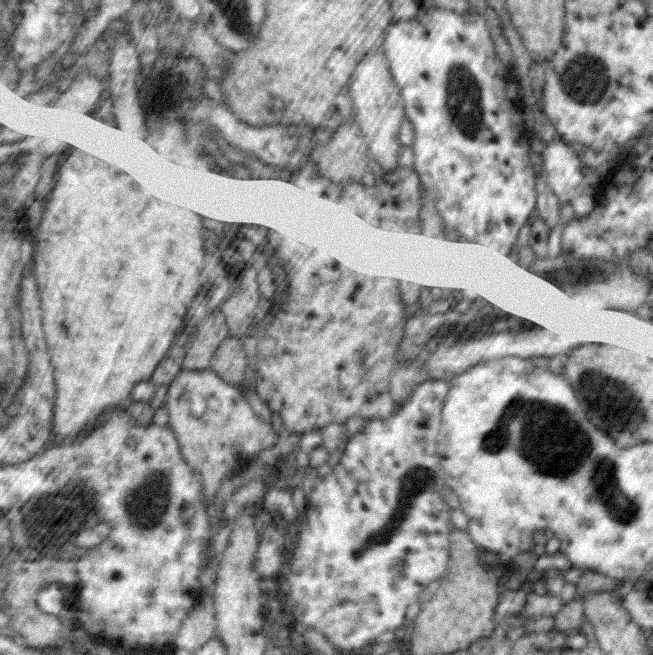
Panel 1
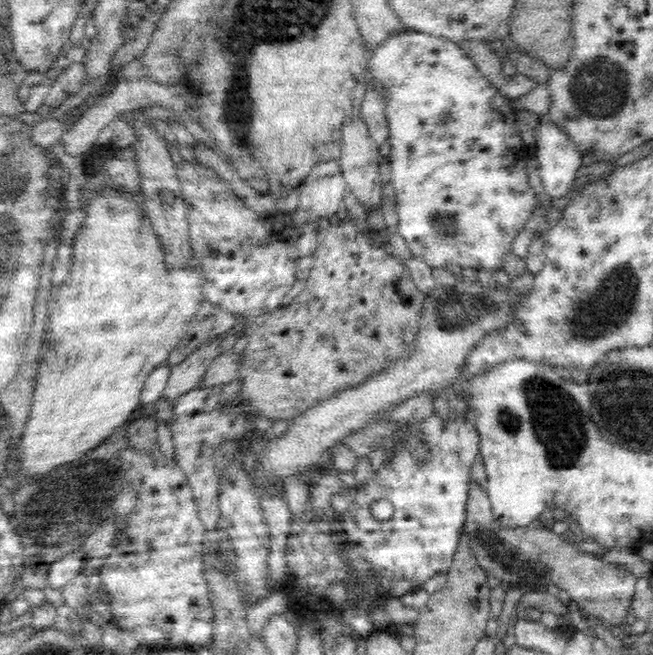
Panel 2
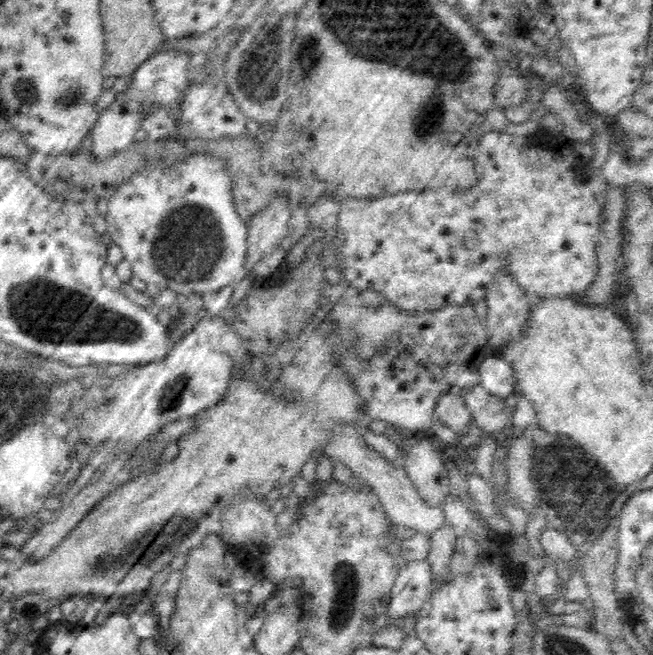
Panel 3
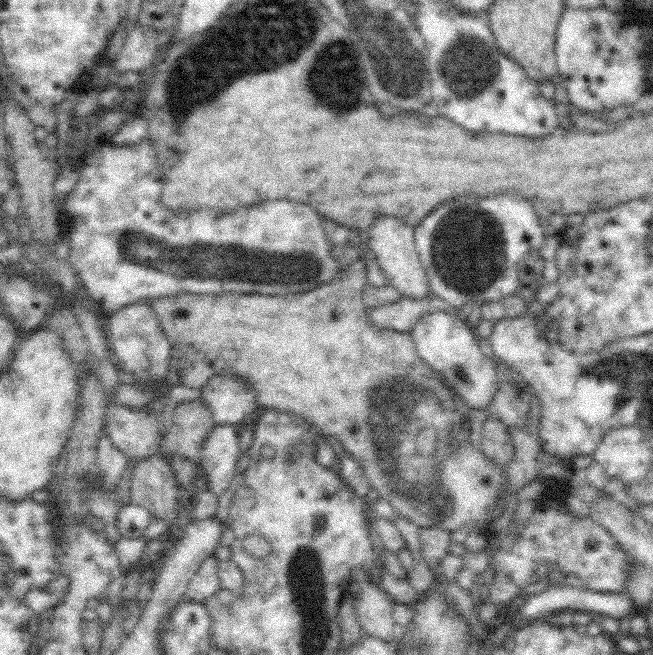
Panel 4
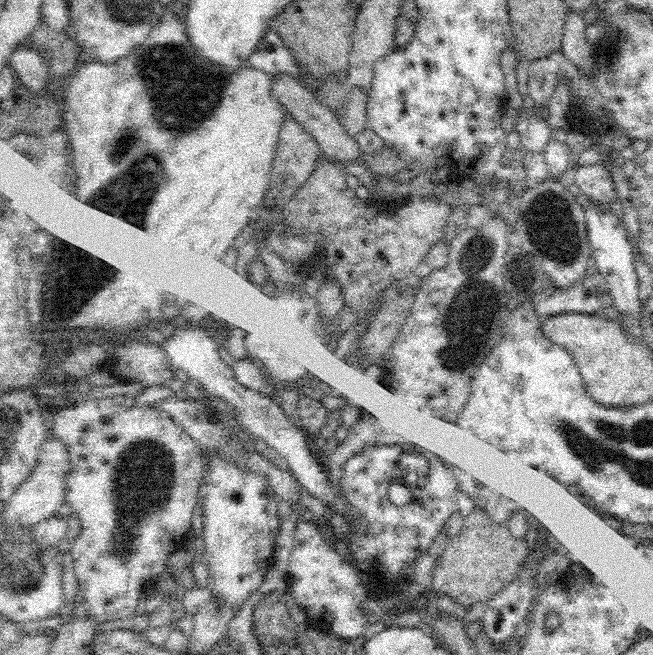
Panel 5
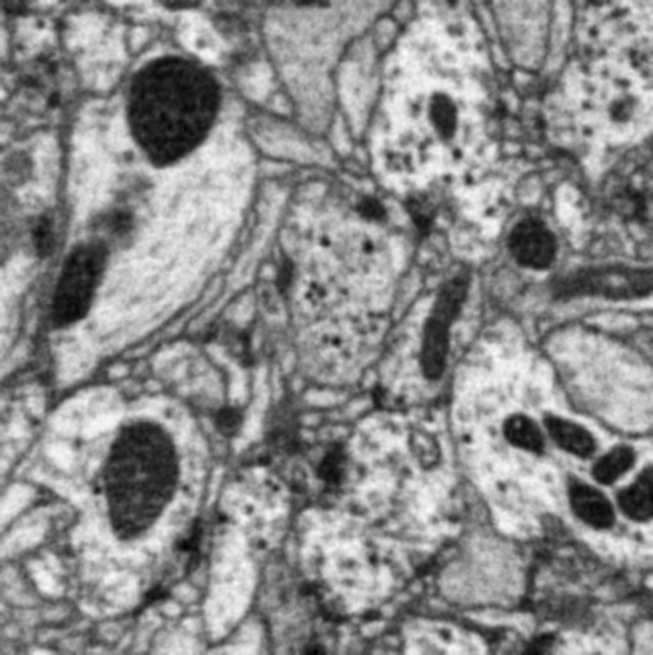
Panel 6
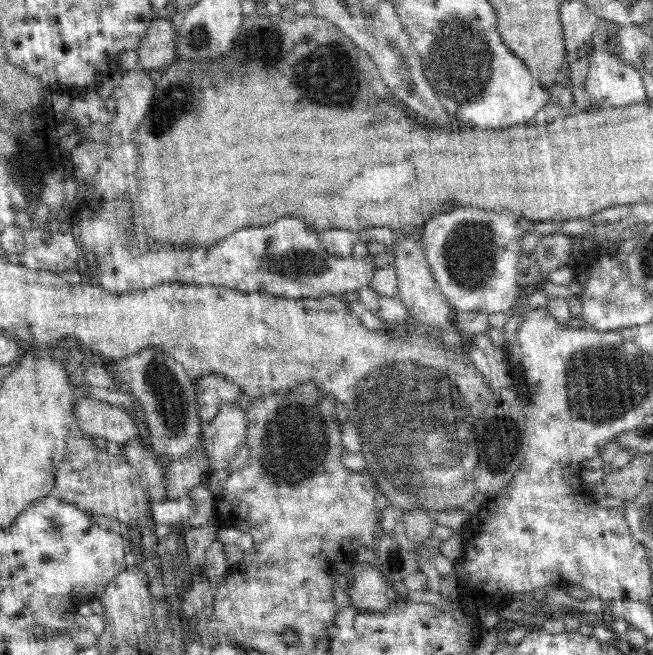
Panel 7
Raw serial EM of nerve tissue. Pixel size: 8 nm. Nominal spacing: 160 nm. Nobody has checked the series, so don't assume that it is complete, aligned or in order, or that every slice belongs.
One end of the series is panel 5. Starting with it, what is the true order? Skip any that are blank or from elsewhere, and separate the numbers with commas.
5, 6, 1, 2, 3, 4, 7

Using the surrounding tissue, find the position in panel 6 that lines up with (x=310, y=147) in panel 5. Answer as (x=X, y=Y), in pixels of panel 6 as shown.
(x=304, y=158)

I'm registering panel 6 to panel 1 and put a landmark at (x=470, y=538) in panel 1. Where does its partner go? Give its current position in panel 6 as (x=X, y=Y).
(x=484, y=520)

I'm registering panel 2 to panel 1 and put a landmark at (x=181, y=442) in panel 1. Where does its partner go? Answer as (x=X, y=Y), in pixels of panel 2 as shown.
(x=175, y=430)

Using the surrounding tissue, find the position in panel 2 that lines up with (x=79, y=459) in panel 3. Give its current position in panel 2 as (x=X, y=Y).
(x=575, y=468)

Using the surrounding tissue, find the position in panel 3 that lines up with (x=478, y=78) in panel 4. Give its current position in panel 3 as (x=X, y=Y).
(x=174, y=78)

